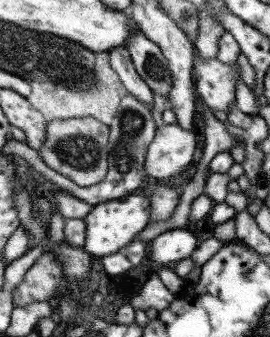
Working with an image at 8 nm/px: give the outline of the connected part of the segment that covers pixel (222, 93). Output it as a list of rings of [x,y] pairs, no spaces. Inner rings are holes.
[[[200,54],[194,55],[194,85],[200,98],[212,111],[230,112],[230,106],[236,105],[236,82],[240,76],[240,66],[228,65],[217,58],[204,60]]]

